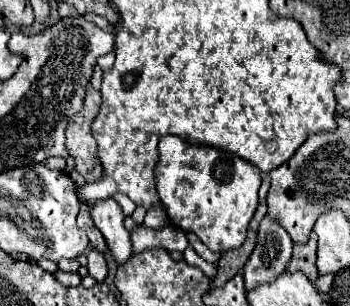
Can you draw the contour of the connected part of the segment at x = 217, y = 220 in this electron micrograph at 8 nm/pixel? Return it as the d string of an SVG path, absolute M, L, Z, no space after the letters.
M179 135L159 139L159 161L155 165L155 185L169 221L185 233L195 233L211 251L241 247L249 221L257 209L261 171L249 161L223 149L195 145Z

